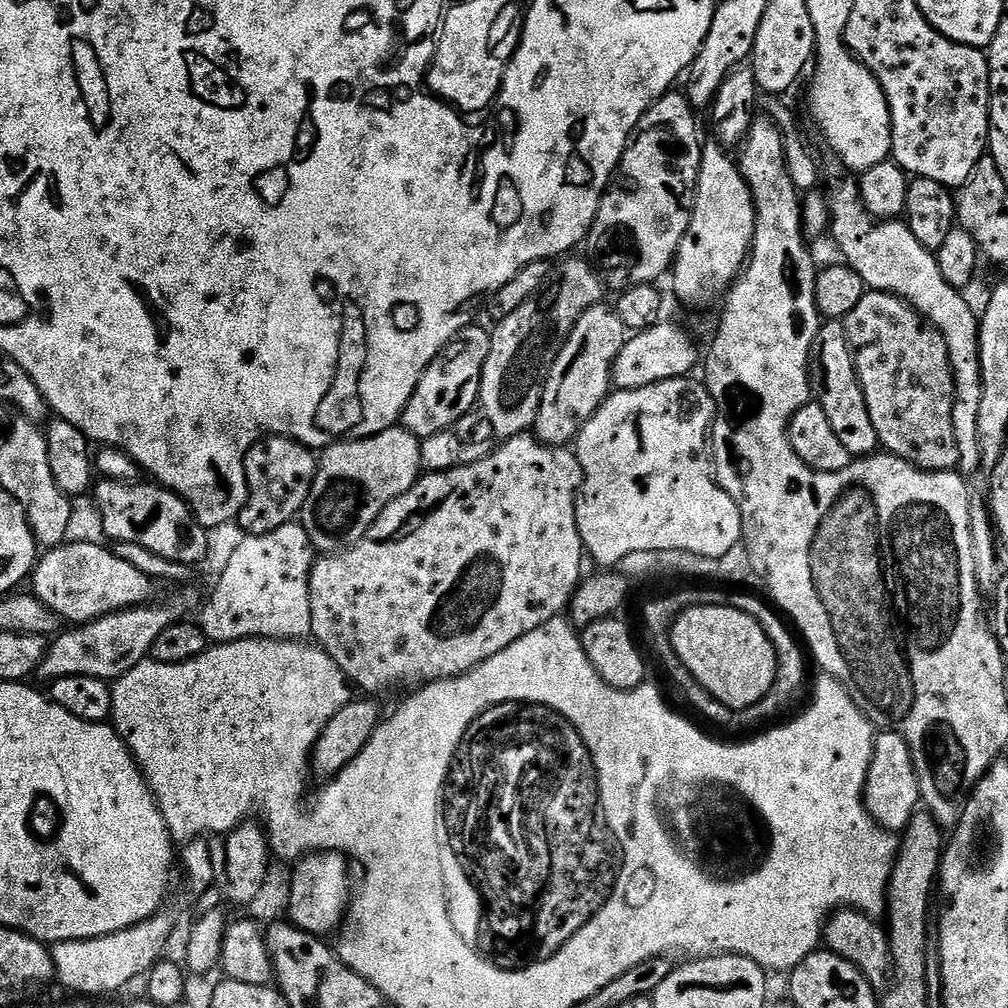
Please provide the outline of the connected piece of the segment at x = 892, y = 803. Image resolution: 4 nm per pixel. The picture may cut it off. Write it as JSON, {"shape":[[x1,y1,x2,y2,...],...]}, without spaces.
{"shape":[[881,731,876,738,872,765,868,771,866,803,869,814,885,832,903,833,922,804,920,783,912,761,912,751,896,732]]}

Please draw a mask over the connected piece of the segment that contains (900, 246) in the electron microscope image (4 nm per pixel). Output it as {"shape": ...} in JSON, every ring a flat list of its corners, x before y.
{"shape":[[840,176,826,189,831,216,830,236,840,247,843,263,852,268,874,292,892,292,924,317,942,334,950,354,954,374,956,401,954,402,954,440,958,442,959,471,981,471,982,442,978,434,978,409,982,402,982,366,980,365,980,321,978,312,968,305,965,293,950,286,942,278,935,255,914,238,907,223,900,220,878,222,865,210,860,198,860,185,855,179]]}

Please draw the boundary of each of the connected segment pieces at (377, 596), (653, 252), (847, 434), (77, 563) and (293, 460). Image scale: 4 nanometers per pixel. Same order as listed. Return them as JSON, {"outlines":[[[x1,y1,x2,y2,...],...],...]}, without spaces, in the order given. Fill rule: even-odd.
{"outlines":[[[532,434,510,438,491,456,473,464,460,464,449,472,428,472,421,475,414,487,406,490,406,494,396,496,389,502,386,510,378,514,374,526,366,530,364,537,353,548,321,555,315,561,312,573,309,574,311,639,326,654,330,654,330,658,334,658,345,678,357,689,360,687,364,694,388,692,391,688,416,690,437,680,448,680,472,671,482,662,494,658,494,654,506,650,506,646,518,642,518,638,530,634,530,630,538,630,538,626,550,622,569,607,582,583,580,567,586,561,584,543,576,521,576,502,583,484,584,471,571,447,544,444]],[[669,90,661,100,654,101,649,106,648,113,640,120,640,125,628,141,628,148,620,159,615,187,604,193,592,229,586,237,587,255,592,267,599,272,605,285,611,291,613,288,613,293,616,294,634,286,656,284,659,276,671,269,676,251,690,226,692,207,696,205,702,139,700,140,700,128,696,125,697,109,693,108,683,91,676,91]],[[841,321,821,323,810,357,810,379,815,403,826,410,826,418,830,418,830,426,834,426,834,434,838,434,842,446,846,446,853,458,873,455,881,447,881,442,874,430,874,422,870,422,870,410,866,410,866,398,856,373,852,347,848,345,848,332]],[[65,542,58,548,47,549,37,559,36,567,30,577,31,591,54,614,58,614,61,621,72,626,89,624,103,616,109,616,115,612,125,612,128,608,139,608,151,601,154,581,151,576,142,574,138,566,130,566,122,558,118,558,111,547,103,548,100,544,71,544]],[[270,436,252,445,252,448,244,455,246,495,244,508,238,517,242,531,249,536,270,534,272,530,276,530,283,524,295,521,304,511,304,503,316,477,317,465,318,456,313,449,305,444,299,444,297,440,289,440,287,436]]]}

